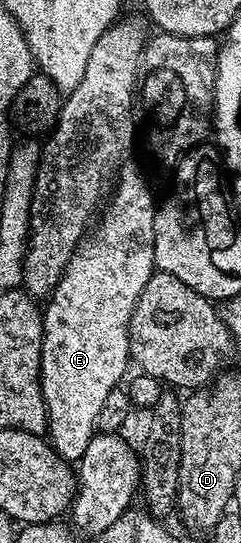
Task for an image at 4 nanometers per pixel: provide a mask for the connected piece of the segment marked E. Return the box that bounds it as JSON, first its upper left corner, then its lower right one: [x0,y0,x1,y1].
[41,163,159,463]

